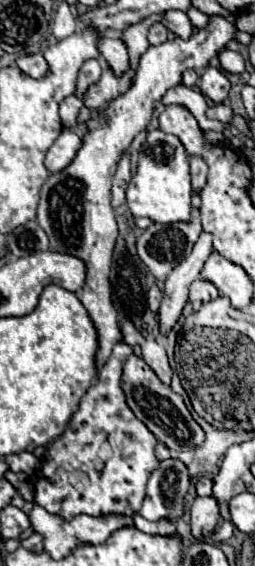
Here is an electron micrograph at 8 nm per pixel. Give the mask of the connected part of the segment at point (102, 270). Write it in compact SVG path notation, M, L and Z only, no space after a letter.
M209 16L207 26L193 32L191 38L187 40L175 38L159 46L149 46L139 60L133 86L127 90L127 94L109 102L103 108L99 126L83 136L83 144L75 160L59 174L49 176L41 188L39 206L37 206L37 224L47 232L49 248L83 260L87 268L87 276L79 292L79 300L87 308L99 332L99 352L97 352L99 368L107 362L113 350L113 342L119 342L123 338L117 322L117 312L113 310L111 304L111 288L109 288L111 256L117 240L117 222L111 206L113 170L123 150L127 150L133 138L147 128L153 116L155 102L159 102L169 88L181 82L183 68L195 66L197 74L201 74L205 66L211 62L211 58L217 56L225 48L225 44L233 38L233 30L235 30L233 24L227 22L223 16Z

